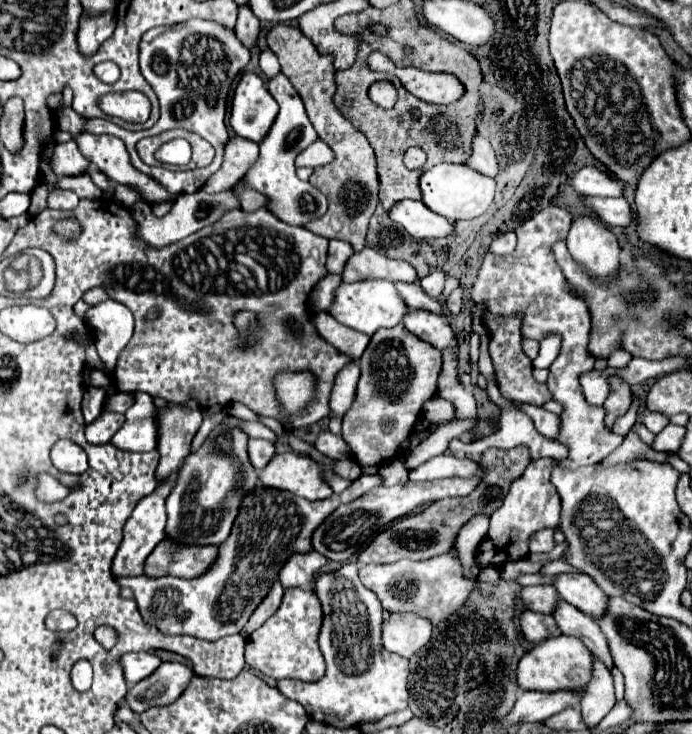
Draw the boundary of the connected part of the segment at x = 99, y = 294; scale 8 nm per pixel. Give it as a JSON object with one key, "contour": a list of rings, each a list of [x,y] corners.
{"contour":[[[93,288],[93,290],[89,290],[89,292],[85,292],[85,296],[83,296],[83,300],[85,302],[89,302],[91,306],[95,306],[95,304],[99,304],[99,302],[103,302],[105,298],[109,298],[107,296],[107,290],[105,288]]]}

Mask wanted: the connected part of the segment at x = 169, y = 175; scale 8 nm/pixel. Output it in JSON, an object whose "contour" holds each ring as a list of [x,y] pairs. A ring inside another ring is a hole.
{"contour":[[[189,20],[181,26],[171,26],[171,28],[153,28],[143,34],[139,50],[141,50],[141,72],[155,90],[161,104],[161,118],[157,120],[157,124],[149,130],[129,132],[105,118],[81,118],[72,107],[65,107],[59,116],[59,130],[69,132],[73,140],[77,138],[77,134],[83,132],[117,136],[127,144],[127,150],[131,154],[131,164],[137,170],[149,174],[151,178],[157,178],[173,194],[197,192],[207,182],[207,178],[219,170],[223,162],[223,148],[229,140],[229,132],[225,126],[227,98],[235,78],[247,66],[251,54],[231,30],[219,26],[217,22],[207,22],[207,20]],[[179,66],[181,66],[181,76],[179,76]],[[181,78],[185,78],[185,88],[181,86]],[[173,128],[183,128],[205,138],[215,148],[213,164],[209,164],[207,168],[197,168],[193,172],[157,172],[157,168],[143,164],[135,150],[135,144],[141,138],[155,136]]]}

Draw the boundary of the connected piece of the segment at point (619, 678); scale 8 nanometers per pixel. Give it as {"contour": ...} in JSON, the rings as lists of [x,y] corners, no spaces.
{"contour":[[[616,667],[610,673],[614,681],[616,701],[619,702],[624,699],[624,678]]]}

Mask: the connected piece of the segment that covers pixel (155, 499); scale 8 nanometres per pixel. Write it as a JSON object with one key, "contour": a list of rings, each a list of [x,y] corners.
{"contour":[[[173,480],[161,484],[153,494],[149,494],[147,498],[143,498],[137,508],[133,510],[131,518],[125,524],[125,538],[119,546],[119,552],[113,560],[113,568],[111,574],[115,578],[123,578],[123,576],[141,576],[143,574],[143,562],[145,558],[151,554],[151,550],[157,546],[157,542],[161,542],[163,534],[165,534],[165,522],[167,522],[167,514],[165,514],[165,498],[169,496],[171,488],[173,488]]]}

